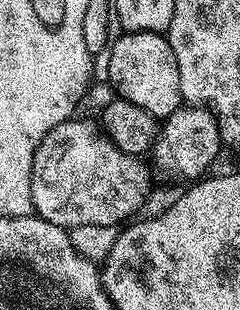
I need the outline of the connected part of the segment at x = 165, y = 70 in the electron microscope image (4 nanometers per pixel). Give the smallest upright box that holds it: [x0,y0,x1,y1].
[109,32,182,120]

